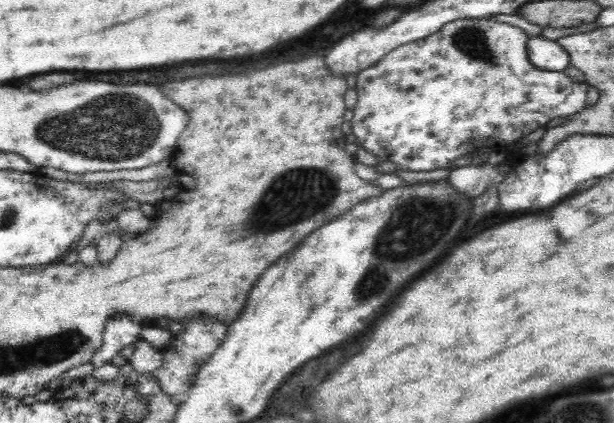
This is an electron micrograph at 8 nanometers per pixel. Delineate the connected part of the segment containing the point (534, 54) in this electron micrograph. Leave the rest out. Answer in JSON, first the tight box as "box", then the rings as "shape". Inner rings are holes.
{"box":[525,36,570,74],"shape":[[[528,36],[525,47],[528,61],[538,70],[562,74],[570,66],[568,53],[557,41],[550,41],[542,36]]]}

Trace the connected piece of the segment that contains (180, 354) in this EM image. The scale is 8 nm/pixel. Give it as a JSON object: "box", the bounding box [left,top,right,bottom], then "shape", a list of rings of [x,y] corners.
{"box":[151,313,228,402],"shape":[[[204,313],[186,315],[179,323],[182,324],[182,329],[172,334],[166,346],[161,348],[161,365],[151,372],[159,389],[172,402],[182,400],[193,385],[193,379],[199,368],[212,358],[214,351],[224,342],[228,330],[228,324]]]}

